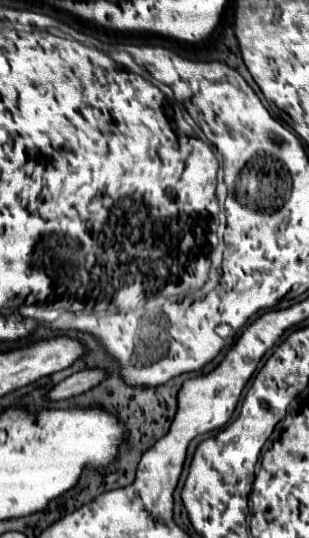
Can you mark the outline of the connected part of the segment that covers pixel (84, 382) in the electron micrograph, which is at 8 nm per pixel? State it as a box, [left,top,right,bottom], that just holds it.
[45,369,107,401]

